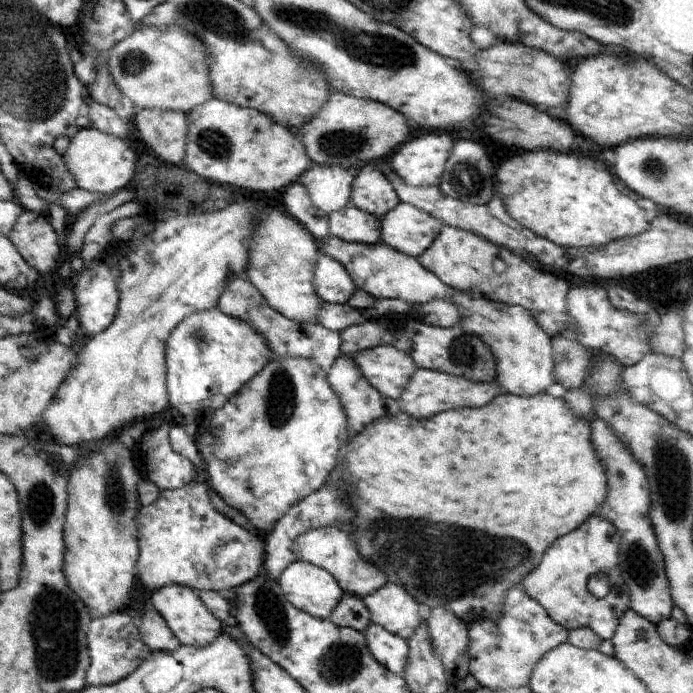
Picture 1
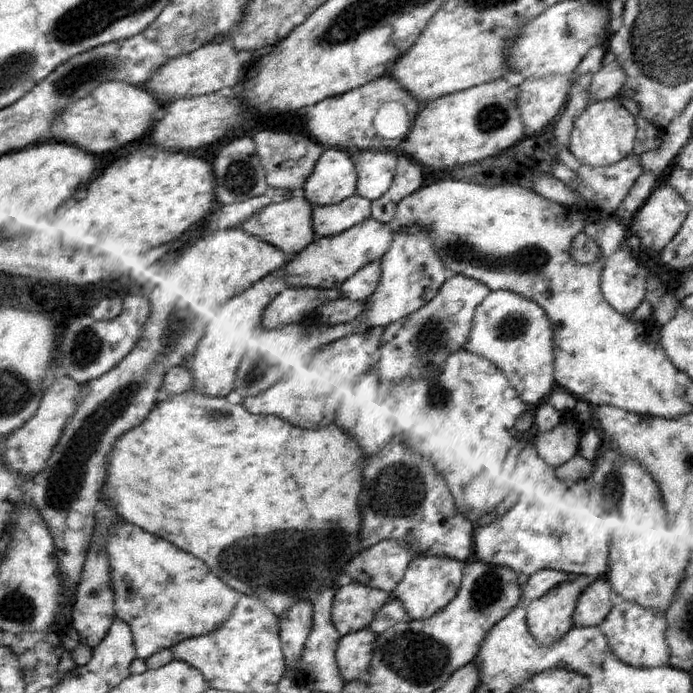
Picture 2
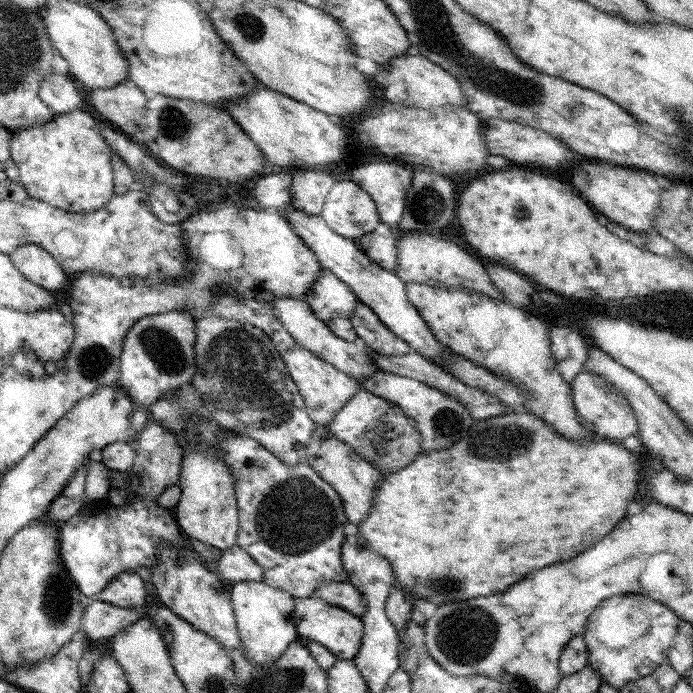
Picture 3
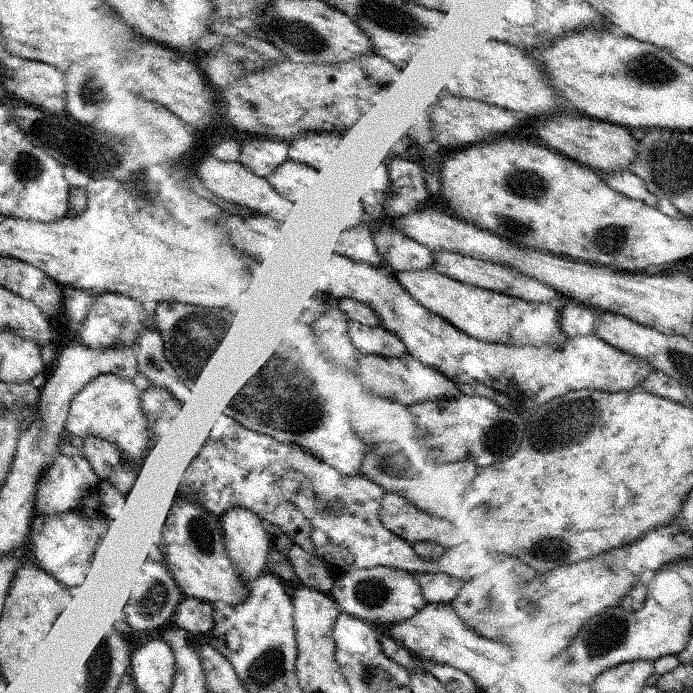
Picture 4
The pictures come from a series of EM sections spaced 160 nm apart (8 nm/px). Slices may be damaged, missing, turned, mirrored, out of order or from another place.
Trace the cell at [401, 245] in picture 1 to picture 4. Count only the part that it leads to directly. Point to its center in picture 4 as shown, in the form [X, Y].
[500, 280]

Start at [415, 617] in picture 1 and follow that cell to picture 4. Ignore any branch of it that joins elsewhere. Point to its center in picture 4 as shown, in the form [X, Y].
[383, 597]

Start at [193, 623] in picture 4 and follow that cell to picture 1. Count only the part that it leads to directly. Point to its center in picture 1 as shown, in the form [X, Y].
[154, 633]

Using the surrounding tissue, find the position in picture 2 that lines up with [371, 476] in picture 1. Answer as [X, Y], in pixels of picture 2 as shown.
[363, 474]

